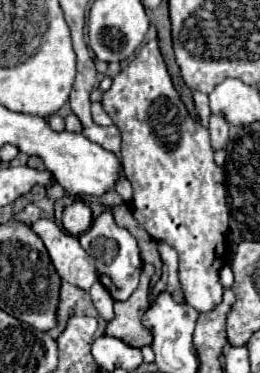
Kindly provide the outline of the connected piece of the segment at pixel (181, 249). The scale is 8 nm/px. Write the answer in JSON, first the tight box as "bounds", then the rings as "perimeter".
{"bounds":[101,41,229,313],"perimeter":[[[157,41],[145,43],[129,67],[113,77],[109,91],[103,91],[101,105],[113,119],[113,125],[117,125],[121,131],[123,167],[133,187],[133,199],[129,203],[133,217],[155,241],[167,243],[179,253],[179,285],[185,303],[191,305],[197,313],[211,311],[223,297],[219,269],[227,263],[225,235],[229,229],[229,207],[225,197],[225,175],[223,169],[213,163],[209,131],[187,113],[177,91],[173,89]]]}

